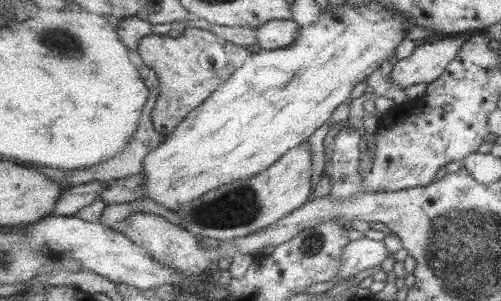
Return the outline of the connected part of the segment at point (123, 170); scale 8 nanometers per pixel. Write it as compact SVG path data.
M143 113L140 117L137 131L135 131L135 133L130 137L127 145L125 145L125 147L123 147L121 151L118 151L113 157L110 157L101 163L96 163L95 165L79 169L57 169L47 166L40 166L38 169L41 173L49 176L52 180L61 182L67 188L86 184L92 181L108 182L109 180L119 180L125 177L133 177L144 173L145 158L152 152L153 149L157 149L159 145L163 145L167 139L168 136L159 133L154 128L152 115Z

